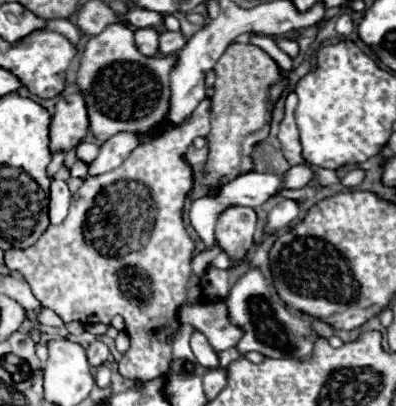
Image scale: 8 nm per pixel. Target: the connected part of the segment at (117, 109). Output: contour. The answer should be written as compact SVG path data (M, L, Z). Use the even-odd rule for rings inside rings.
M109 24L101 34L93 36L85 46L77 74L77 84L87 102L89 130L101 142L121 130L153 132L169 108L169 66L173 66L173 56L145 58L125 24Z

